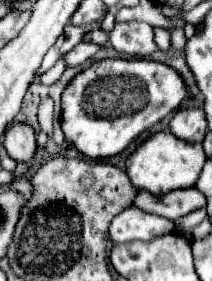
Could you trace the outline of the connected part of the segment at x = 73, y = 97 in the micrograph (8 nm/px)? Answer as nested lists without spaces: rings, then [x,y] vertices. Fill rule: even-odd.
[[[100,60],[90,68],[80,72],[62,94],[62,132],[66,140],[90,156],[90,158],[108,158],[124,152],[144,130],[158,124],[166,114],[176,110],[186,98],[184,78],[162,62],[154,60]]]

